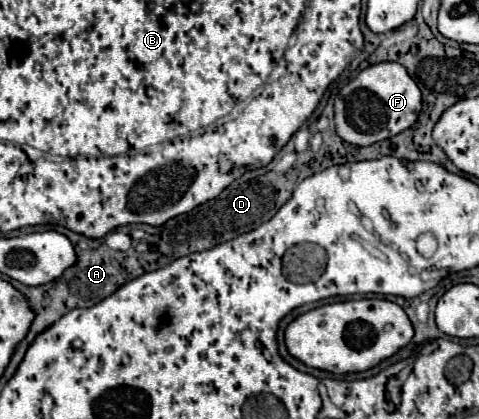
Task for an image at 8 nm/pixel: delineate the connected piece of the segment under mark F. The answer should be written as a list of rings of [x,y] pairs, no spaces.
[[[377,63],[349,81],[335,99],[337,135],[359,147],[373,145],[409,129],[421,111],[421,91],[401,63]]]

